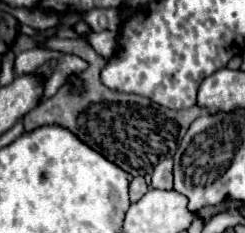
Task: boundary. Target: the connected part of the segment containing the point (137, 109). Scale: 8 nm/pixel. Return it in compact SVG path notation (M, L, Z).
M50 38L42 42L42 47L61 51L62 54L75 54L89 61L89 69L81 73L81 79L85 83L83 93L71 93L67 87L61 87L51 99L39 103L33 111L29 111L23 117L25 131L31 131L41 125L61 125L75 133L83 143L87 143L91 149L99 151L103 157L119 165L123 171L133 175L133 181L129 185L131 201L141 199L147 193L145 175L153 173L153 167L157 165L159 157L173 157L181 139L185 137L185 131L193 121L203 113L197 105L183 111L171 111L159 103L153 103L147 97L141 95L125 95L111 91L101 85L99 81L99 69L103 67L105 59L99 57L87 41L83 39Z

